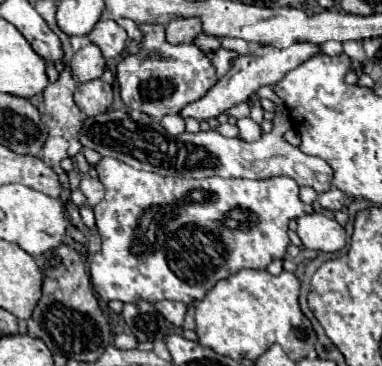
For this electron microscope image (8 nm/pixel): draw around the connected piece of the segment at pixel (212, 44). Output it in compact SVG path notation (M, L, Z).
M200 33L196 39L194 39L194 45L202 51L202 53L214 53L218 51L220 47L220 39L218 37L210 37L206 33Z

